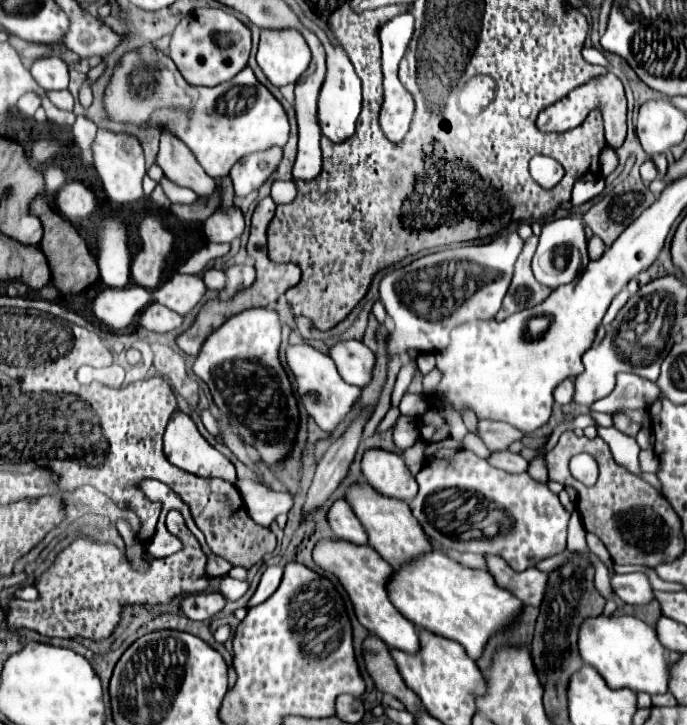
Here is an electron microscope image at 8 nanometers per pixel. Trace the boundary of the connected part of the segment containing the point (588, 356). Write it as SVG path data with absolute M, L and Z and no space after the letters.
M602 341L600 345L590 347L584 357L584 373L574 379L576 383L576 403L580 405L592 405L594 401L602 399L604 395L610 395L616 387L616 375L618 373L634 373L638 377L644 377L648 381L656 381L660 375L660 365L632 365L626 361L620 361L614 347L606 345Z

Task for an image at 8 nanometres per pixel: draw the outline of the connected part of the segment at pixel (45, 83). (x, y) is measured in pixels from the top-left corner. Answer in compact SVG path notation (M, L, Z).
M44 57L42 61L36 61L30 73L46 91L68 87L68 67L60 57Z

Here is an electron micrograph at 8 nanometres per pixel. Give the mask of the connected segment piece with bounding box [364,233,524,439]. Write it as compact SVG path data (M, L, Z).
M518 233L498 237L486 245L470 245L444 249L422 259L412 261L404 267L394 267L386 271L380 283L380 301L386 307L388 317L394 327L388 339L390 363L388 363L388 383L384 387L380 405L370 421L364 425L364 439L370 437L378 421L390 409L390 393L398 375L398 369L406 361L408 349L418 349L420 353L436 353L446 347L452 327L474 319L494 319L502 307L502 299L514 277L514 265L522 253L524 239Z

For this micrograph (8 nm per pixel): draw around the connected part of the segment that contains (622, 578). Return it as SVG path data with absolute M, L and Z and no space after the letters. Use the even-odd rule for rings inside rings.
M646 573L614 575L612 589L628 605L646 605L654 599L654 591Z

